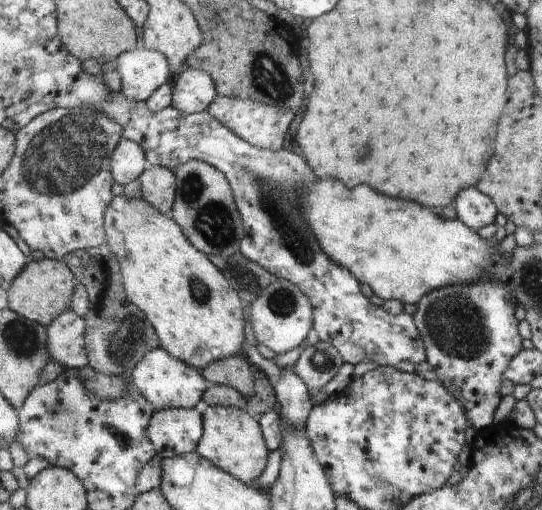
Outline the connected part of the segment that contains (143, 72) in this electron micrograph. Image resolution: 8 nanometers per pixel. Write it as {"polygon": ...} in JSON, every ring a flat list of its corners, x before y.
{"polygon":[[144,46,117,56,115,63,121,76,121,91,135,101,145,101,173,72,165,53]]}

